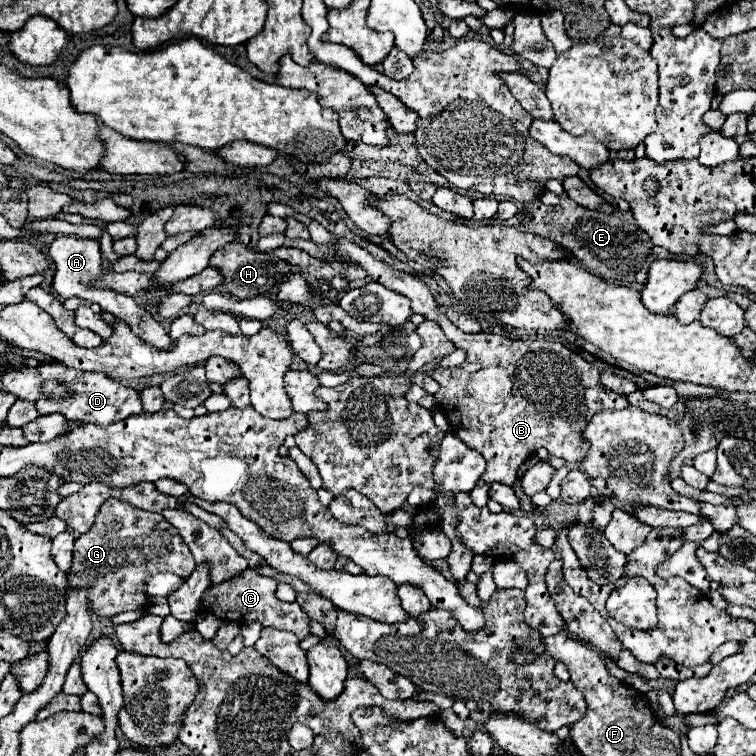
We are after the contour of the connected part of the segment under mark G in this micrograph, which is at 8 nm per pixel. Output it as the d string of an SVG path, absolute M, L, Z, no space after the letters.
M108 499L96 519L94 527L90 527L88 533L82 533L76 543L74 543L74 561L68 571L68 585L72 587L90 587L90 605L96 611L96 615L102 617L112 617L122 611L146 611L150 607L150 597L146 595L146 579L160 573L160 571L170 571L180 577L188 577L194 571L196 563L190 555L190 549L186 543L182 543L182 537L166 519L162 519L160 513L150 513L136 509L124 501L118 499Z

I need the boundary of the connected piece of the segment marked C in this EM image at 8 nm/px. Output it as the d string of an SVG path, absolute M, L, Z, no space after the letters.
M248 567L246 571L228 579L226 583L208 587L206 595L202 595L202 607L208 609L210 613L214 613L222 621L236 621L240 625L258 621L264 627L274 627L280 631L292 631L298 635L298 639L306 639L310 635L310 621L312 619L302 611L302 607L296 601L294 603L280 601L276 597L276 585L278 583L274 579L262 577Z

